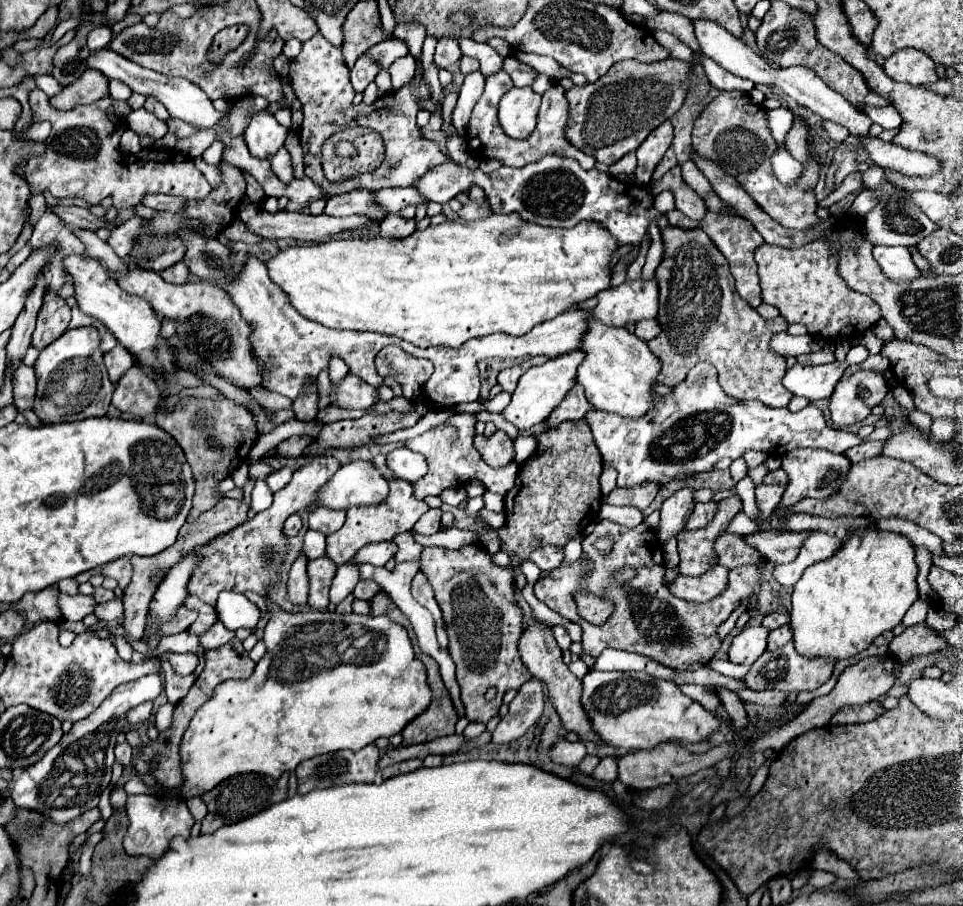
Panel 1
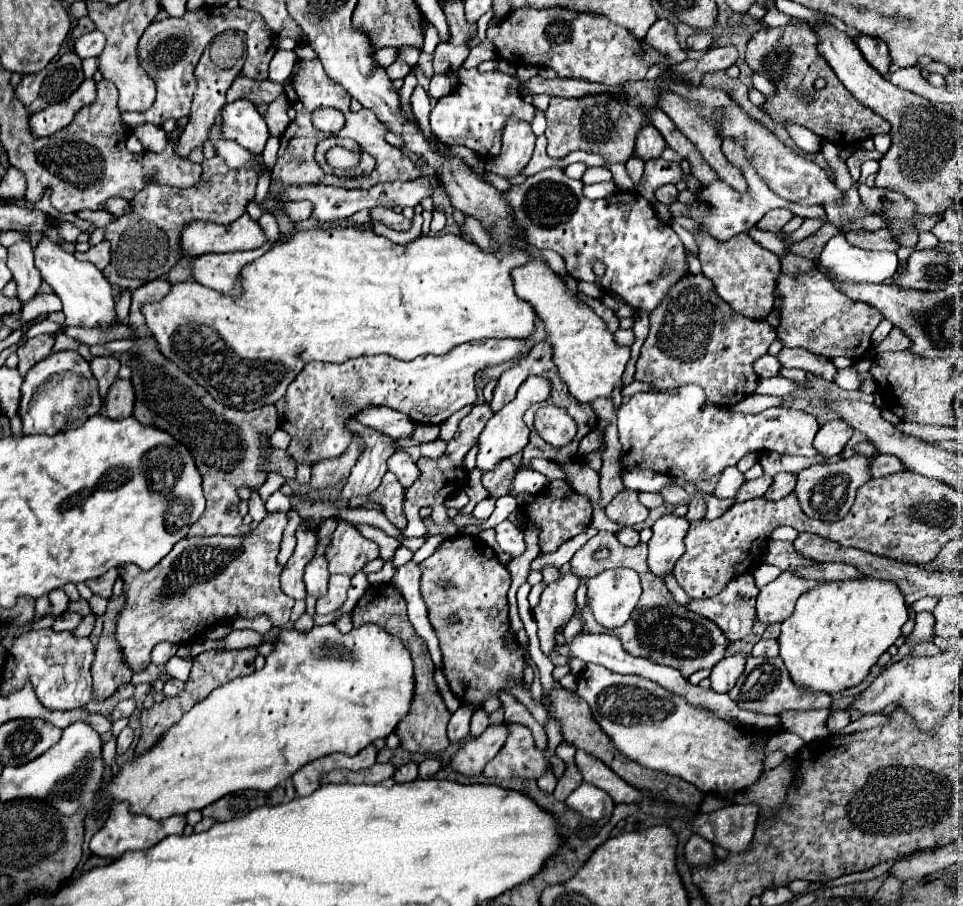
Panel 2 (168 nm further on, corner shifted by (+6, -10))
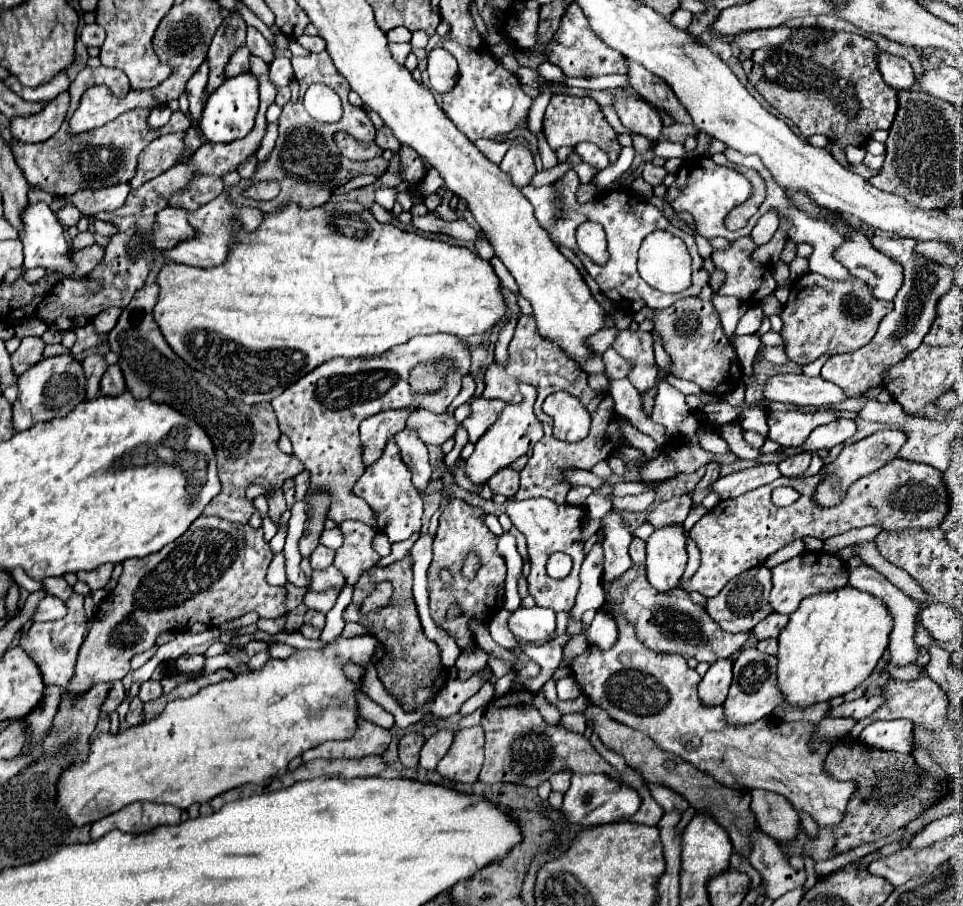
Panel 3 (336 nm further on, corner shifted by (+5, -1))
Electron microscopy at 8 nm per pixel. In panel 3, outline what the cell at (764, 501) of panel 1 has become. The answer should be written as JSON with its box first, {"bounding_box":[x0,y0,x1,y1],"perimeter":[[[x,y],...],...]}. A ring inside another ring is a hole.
{"bounding_box":[778,452,810,476],"perimeter":[[[802,452],[802,454],[796,454],[796,456],[790,456],[786,460],[782,460],[778,464],[782,476],[802,476],[806,470],[808,470],[808,464],[810,464],[810,452]]]}

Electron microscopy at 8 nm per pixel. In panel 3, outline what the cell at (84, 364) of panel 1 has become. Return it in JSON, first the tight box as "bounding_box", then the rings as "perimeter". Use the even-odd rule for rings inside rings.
{"bounding_box":[12,354,86,430],"perimeter":[[[60,354],[42,358],[38,364],[30,366],[18,378],[18,398],[12,408],[12,420],[16,430],[28,430],[36,422],[48,422],[52,418],[64,418],[74,410],[76,404],[86,400],[86,376],[82,364],[72,354]]]}

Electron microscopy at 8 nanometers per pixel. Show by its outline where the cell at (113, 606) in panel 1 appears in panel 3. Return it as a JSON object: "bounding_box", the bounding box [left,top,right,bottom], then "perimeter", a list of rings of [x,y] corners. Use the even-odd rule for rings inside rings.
{"bounding_box":[32,596,66,622],"perimeter":[[[46,596],[38,604],[38,610],[32,616],[32,620],[34,622],[40,622],[40,620],[60,620],[62,616],[66,616],[66,604],[64,604],[64,600],[58,600],[56,596]]]}

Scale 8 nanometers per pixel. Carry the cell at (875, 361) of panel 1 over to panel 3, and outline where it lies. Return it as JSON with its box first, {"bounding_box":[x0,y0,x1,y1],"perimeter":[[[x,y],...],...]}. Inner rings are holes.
{"bounding_box":[762,346,790,366],"perimeter":[[[764,346],[764,348],[762,348],[762,354],[764,354],[764,358],[766,358],[768,362],[772,362],[772,364],[776,364],[776,366],[784,366],[784,364],[790,362],[790,358],[786,356],[786,352],[784,352],[782,348],[768,348],[768,346]]]}

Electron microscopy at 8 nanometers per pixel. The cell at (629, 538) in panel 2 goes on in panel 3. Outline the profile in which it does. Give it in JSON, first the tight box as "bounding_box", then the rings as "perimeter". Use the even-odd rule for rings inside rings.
{"bounding_box":[630,538,646,564],"perimeter":[[[632,538],[630,542],[630,556],[636,564],[644,564],[644,558],[646,558],[646,550],[644,550],[644,540],[640,538]]]}

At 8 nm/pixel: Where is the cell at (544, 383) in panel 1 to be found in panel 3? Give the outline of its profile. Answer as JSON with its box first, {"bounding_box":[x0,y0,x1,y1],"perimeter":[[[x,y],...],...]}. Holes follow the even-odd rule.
{"bounding_box":[466,384,542,484],"perimeter":[[[520,384],[520,392],[524,394],[524,400],[520,404],[506,404],[506,408],[500,412],[498,420],[484,432],[484,436],[476,442],[474,454],[466,460],[466,474],[474,484],[486,482],[492,474],[496,474],[500,468],[510,466],[518,456],[526,454],[540,438],[542,438],[542,424],[532,412],[532,406],[536,402],[538,388]]]}

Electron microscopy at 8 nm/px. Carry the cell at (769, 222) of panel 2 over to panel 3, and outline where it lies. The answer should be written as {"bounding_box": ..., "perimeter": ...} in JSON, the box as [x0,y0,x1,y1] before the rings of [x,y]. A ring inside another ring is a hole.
{"bounding_box":[750,212,778,246],"perimeter":[[[768,212],[768,214],[764,214],[764,216],[758,218],[758,224],[754,226],[754,230],[752,230],[750,236],[752,236],[752,240],[758,246],[762,246],[762,244],[766,244],[772,238],[772,234],[776,232],[776,228],[778,228],[778,214],[776,212]]]}

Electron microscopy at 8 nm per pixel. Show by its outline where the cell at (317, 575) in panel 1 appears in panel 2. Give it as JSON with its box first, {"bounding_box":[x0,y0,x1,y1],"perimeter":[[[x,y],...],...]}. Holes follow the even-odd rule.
{"bounding_box":[305,557,329,597],"perimeter":[[[313,557],[309,565],[305,567],[306,592],[313,597],[321,597],[327,593],[327,581],[329,581],[329,571],[327,571],[327,559],[325,557]]]}

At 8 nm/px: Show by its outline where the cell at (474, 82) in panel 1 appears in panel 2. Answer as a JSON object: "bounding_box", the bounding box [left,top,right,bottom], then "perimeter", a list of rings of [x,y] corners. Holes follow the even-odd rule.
{"bounding_box":[463,39,495,69],"perimeter":[[[485,39],[484,42],[470,49],[469,56],[464,61],[463,67],[465,69],[477,67],[481,62],[488,61],[495,55],[495,46],[488,39]]]}

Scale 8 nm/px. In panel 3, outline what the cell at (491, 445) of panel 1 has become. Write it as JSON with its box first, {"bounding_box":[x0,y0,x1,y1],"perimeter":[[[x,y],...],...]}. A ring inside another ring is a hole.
{"bounding_box":[488,468,520,498],"perimeter":[[[502,468],[502,472],[496,472],[490,480],[488,486],[494,494],[504,494],[506,498],[512,498],[518,492],[520,486],[520,476],[514,468]]]}

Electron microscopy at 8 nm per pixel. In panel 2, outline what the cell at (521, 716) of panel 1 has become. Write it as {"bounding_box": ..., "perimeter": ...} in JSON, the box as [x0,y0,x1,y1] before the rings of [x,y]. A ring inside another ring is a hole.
{"bounding_box":[449,723,507,777],"perimeter":[[[507,723],[501,725],[489,725],[485,729],[485,733],[481,733],[479,737],[467,741],[457,753],[455,757],[449,761],[449,765],[467,777],[475,777],[479,773],[483,773],[483,767],[499,753],[501,745],[505,743],[507,737]]]}

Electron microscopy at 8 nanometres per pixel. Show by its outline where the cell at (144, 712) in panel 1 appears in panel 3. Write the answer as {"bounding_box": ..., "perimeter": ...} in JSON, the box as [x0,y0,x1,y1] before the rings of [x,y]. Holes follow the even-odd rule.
{"bounding_box":[102,682,126,714],"perimeter":[[[114,682],[112,688],[110,688],[110,694],[106,698],[106,702],[102,704],[102,712],[104,714],[112,714],[124,702],[124,698],[126,698],[126,692],[124,692],[122,682]]]}

